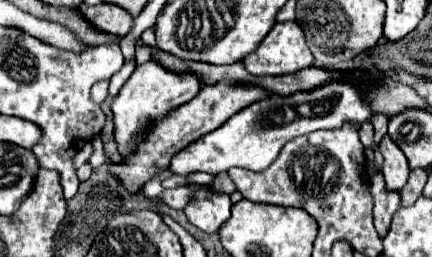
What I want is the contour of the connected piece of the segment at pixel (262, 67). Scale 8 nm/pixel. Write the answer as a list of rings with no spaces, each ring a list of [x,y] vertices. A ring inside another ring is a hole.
[[[283,22],[269,30],[261,44],[243,58],[243,64],[253,76],[281,76],[313,66],[313,54],[299,24]]]

